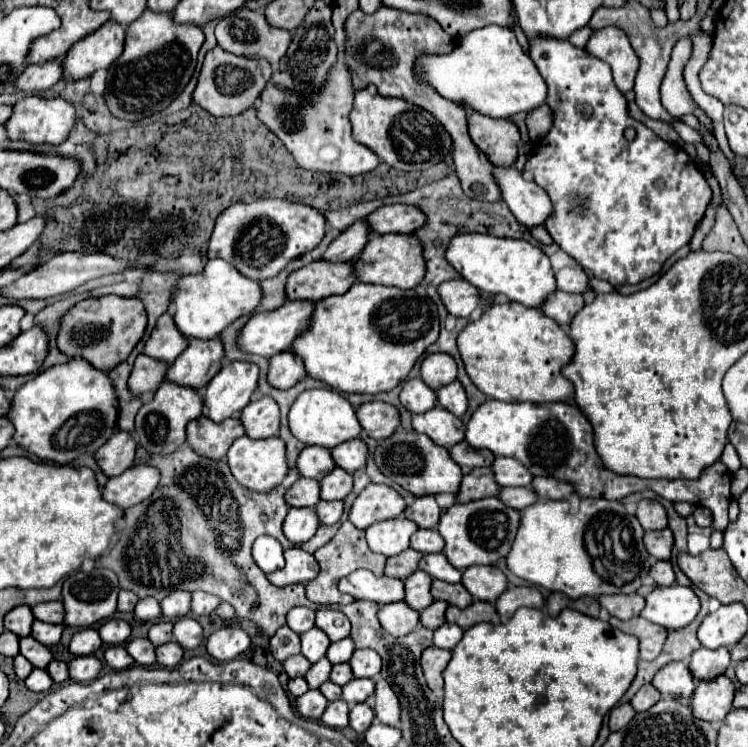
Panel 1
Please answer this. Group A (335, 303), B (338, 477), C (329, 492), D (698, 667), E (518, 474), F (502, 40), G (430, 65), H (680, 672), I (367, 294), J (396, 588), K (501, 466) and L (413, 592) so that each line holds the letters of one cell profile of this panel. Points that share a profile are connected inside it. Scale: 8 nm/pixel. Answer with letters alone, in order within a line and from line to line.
A I
B C
D
E K
F G
H
J
L

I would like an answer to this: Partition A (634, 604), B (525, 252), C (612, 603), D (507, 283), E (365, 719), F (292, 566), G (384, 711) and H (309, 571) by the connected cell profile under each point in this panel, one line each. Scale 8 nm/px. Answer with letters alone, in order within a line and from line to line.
A C
B D
E
F H
G

